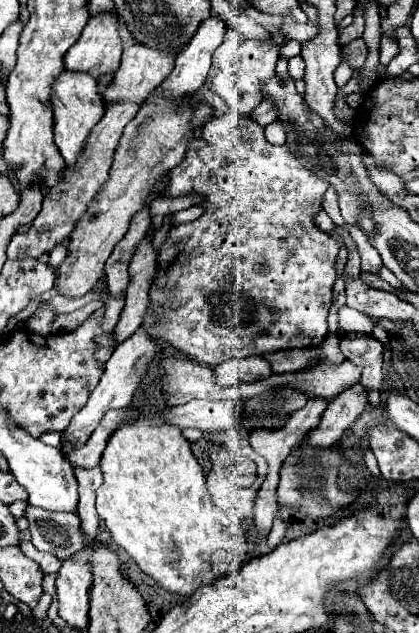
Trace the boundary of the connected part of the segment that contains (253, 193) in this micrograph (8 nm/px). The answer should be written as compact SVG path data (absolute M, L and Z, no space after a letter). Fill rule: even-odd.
M229 29L223 45L215 51L212 56L211 68L205 80L205 87L209 91L215 91L225 103L227 103L227 113L223 117L211 117L211 140L207 143L201 137L195 137L191 141L191 145L187 147L187 155L185 161L181 165L177 165L175 169L171 169L169 173L169 185L167 189L159 195L159 197L179 197L179 195L203 195L203 201L197 203L199 207L205 209L205 213L191 221L191 223L183 223L177 227L171 227L167 233L167 241L163 243L163 247L157 251L157 277L153 281L153 287L149 291L149 299L153 303L149 315L143 319L143 325L149 329L149 335L161 341L171 343L173 347L181 349L183 353L191 355L193 359L205 363L205 365L219 365L223 361L229 361L233 357L245 357L245 355L267 355L273 351L281 351L281 349L293 349L293 347L317 347L321 345L321 341L327 337L329 329L327 329L327 313L331 307L331 297L333 297L333 283L335 283L335 259L339 253L337 243L325 235L317 225L315 225L315 215L323 209L321 207L321 197L325 195L329 183L323 181L321 177L317 177L311 169L307 169L305 165L301 165L301 161L289 151L287 145L273 145L265 139L263 135L263 127L251 117L253 107L257 107L263 101L263 91L261 87L275 75L275 65L279 59L279 47L275 43L263 43L263 41L243 41L243 37L239 35L239 31ZM173 275L193 275L193 279L171 279Z

